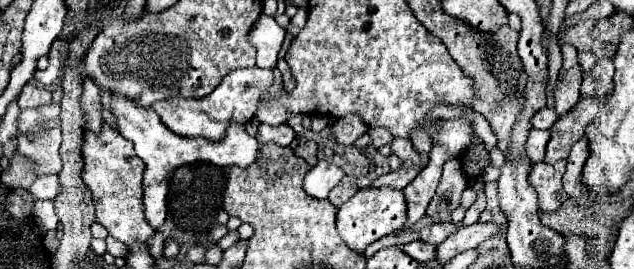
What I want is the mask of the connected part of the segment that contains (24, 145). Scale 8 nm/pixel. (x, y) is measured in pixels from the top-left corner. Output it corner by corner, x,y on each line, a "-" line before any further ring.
56,102
22,110
18,116
18,152
38,164
36,174
58,174
62,168
58,148
60,148
60,108

